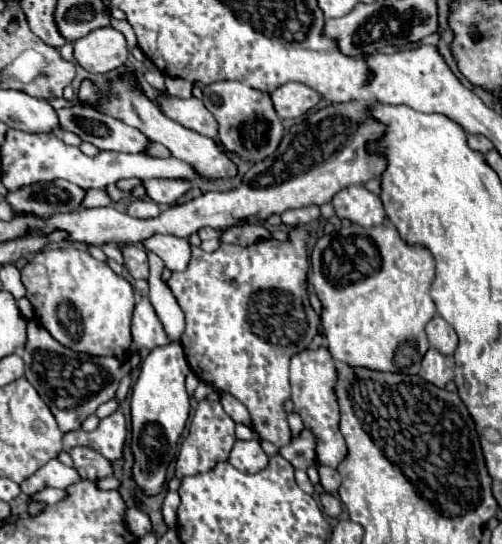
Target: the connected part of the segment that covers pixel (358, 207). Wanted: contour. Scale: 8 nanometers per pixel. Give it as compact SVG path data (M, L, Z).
M348 186L332 198L332 206L338 218L346 218L364 228L380 226L384 222L384 208L376 194L364 186Z

